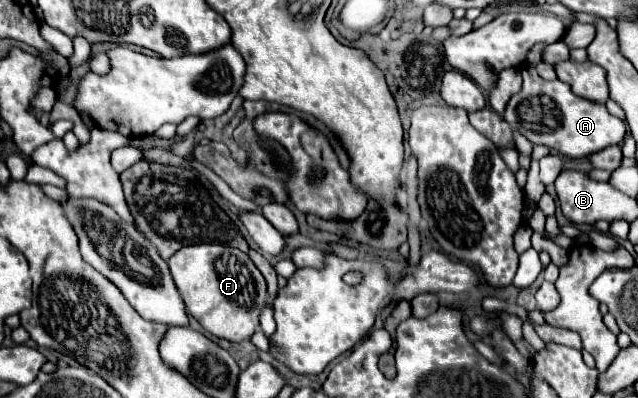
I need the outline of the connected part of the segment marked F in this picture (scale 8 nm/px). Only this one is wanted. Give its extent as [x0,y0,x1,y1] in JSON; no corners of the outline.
[169,243,267,343]

